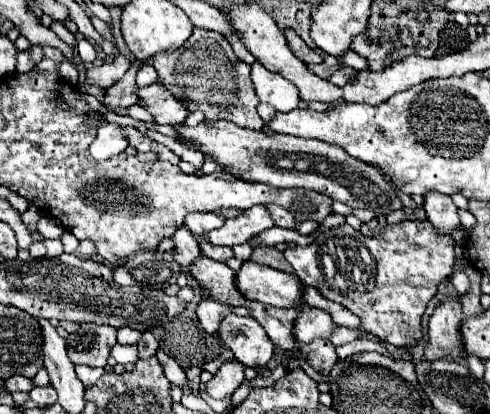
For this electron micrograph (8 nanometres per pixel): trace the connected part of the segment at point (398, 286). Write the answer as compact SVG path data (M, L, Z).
M429 220L387 224L381 234L371 238L349 224L341 224L323 234L327 234L327 262L321 260L319 240L283 252L299 280L359 316L365 332L393 346L415 346L421 340L421 316L427 302L435 296L437 286L453 274L455 240L449 234L439 234Z

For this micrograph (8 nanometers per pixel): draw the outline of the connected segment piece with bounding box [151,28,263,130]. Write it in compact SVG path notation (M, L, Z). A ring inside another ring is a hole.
M193 28L193 34L189 36L189 42L185 42L185 46L173 52L155 54L151 58L151 64L163 78L165 86L187 104L189 112L201 110L207 120L223 118L235 122L237 126L253 130L263 128L263 120L255 110L259 98L251 82L251 66L241 62L233 54L231 44L221 34Z

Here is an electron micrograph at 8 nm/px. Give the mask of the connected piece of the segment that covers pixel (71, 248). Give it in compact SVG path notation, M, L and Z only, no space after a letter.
M65 230L61 236L61 242L64 247L64 252L69 254L75 254L77 247L79 246L78 239L69 230Z

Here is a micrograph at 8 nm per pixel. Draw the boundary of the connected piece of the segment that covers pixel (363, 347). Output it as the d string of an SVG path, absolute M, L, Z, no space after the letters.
M356 339L352 342L336 347L336 353L339 359L345 359L357 353L372 351L378 352L384 356L392 357L384 346L366 339Z

